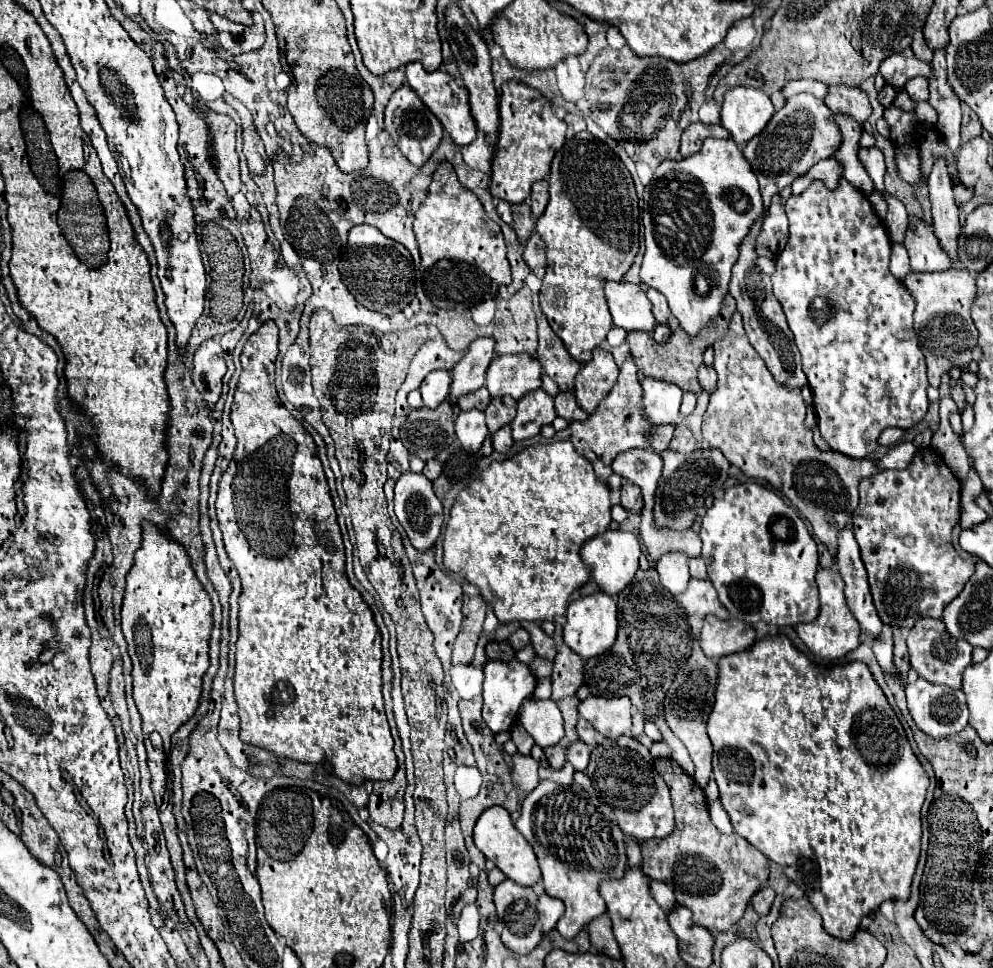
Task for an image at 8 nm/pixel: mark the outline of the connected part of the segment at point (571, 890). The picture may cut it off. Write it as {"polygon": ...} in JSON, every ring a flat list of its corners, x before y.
{"polygon":[[541,781,523,799,515,827,537,855,545,893,565,903,565,913,557,923,557,931,565,939,573,939,595,917,605,913,599,883,609,877,607,873,625,873,627,869,623,833,615,825,613,813,599,801,595,789,581,789,579,785,561,787,553,781]]}

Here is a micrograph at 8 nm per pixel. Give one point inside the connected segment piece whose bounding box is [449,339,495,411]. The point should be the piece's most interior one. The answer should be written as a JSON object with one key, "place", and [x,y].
{"place":[469,374]}

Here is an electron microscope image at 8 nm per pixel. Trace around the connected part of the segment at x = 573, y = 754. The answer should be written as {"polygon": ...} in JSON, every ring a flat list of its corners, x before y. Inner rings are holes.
{"polygon":[[575,741,573,745,567,747,567,763,571,763,577,771,585,771,589,763,591,749,583,741]]}

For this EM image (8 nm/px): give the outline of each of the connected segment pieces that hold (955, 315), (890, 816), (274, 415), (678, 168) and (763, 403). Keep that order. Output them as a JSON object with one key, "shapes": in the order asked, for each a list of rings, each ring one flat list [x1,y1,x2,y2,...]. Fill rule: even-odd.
{"shapes":[[[951,267,941,273,907,273,905,287,915,299,913,329,919,337,919,347,927,359,927,375,933,387,939,387,941,375,953,367,971,361,971,349,977,345,977,329,971,319,971,305,975,299,975,279,965,269]],[[767,635,755,641,749,649,727,655,719,661,715,705,707,723,707,735,713,743,713,777,719,785,719,801,729,813,735,833,739,833,753,847,757,847,765,857,769,857,771,861,783,867,783,873,805,891,811,905,823,917,825,931,839,939,851,939,859,929,861,917,875,911,885,899,909,899,911,879,919,861,921,805,925,801,929,777,921,767,919,759,915,757,915,753,911,751,905,731,891,707,887,715,887,705,889,703,881,687,875,683,865,663,847,663,833,669,821,667,811,659,807,659,799,649,795,649,787,635]],[[269,319,265,321,245,343,241,353,241,377,235,389,235,399,231,405,231,421,235,427,237,449,233,459,219,481,217,493,217,519,223,533,223,543,229,559,239,571,243,591,241,591,241,611,239,611,239,641,237,641,237,667,235,667,235,699,239,705,241,717,241,741,267,749,283,759,297,759,301,763,313,765,329,765,333,775,351,785,363,785,365,781,389,781,397,771,397,759,393,753,393,737,385,717,383,695,381,695,381,633,373,621,373,613,363,601,363,597,349,585,345,575,345,549,341,531,337,525,337,515,333,509,333,501,327,487,327,477,323,473,321,461,317,457,317,447,311,435,303,429,303,425,281,405,279,395,275,391,275,355,277,355,277,325]],[[705,139,701,151,685,159,667,159,655,169,653,181,645,187,643,193,645,211,645,257,641,263,641,281,647,287,661,291,667,301,671,313,679,319,681,329,689,333,689,337,697,337,701,329,709,327,713,319,719,315,727,285,731,279,731,267,737,261,737,245,749,233,749,227,763,213,763,203,759,195,757,177,751,171,751,165,745,161,741,149,733,143,733,139],[697,279,707,283,707,289,697,285]],[[739,313,733,315,725,337,715,341,713,351,713,367,719,381,703,415,703,439,719,449,741,473,765,479,781,491,811,523,815,537,837,555,837,531,849,525,859,503,859,483,879,471,877,463,871,459,849,459,833,449,821,451,815,445,813,431,805,425,807,407,801,389,789,391,789,387,781,387,773,379,765,361,751,347]]]}

